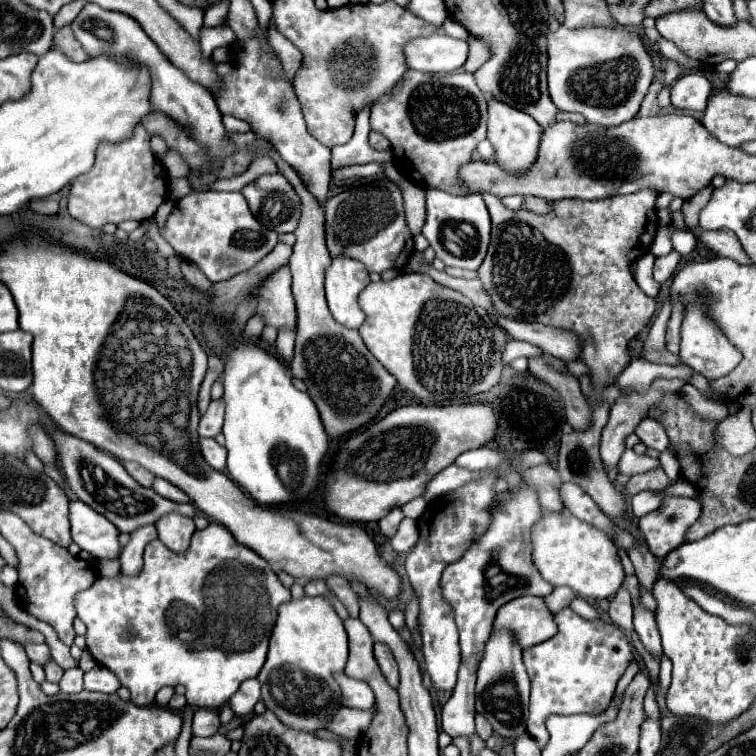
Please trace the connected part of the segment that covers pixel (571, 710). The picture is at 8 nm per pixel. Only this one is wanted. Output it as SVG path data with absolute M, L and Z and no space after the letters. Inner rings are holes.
M568 607L558 611L554 621L558 625L558 633L552 639L524 649L524 665L532 681L528 733L540 749L544 749L550 739L544 725L548 715L600 715L610 705L618 679L634 659L626 633L614 623L606 623L602 619L584 621Z

